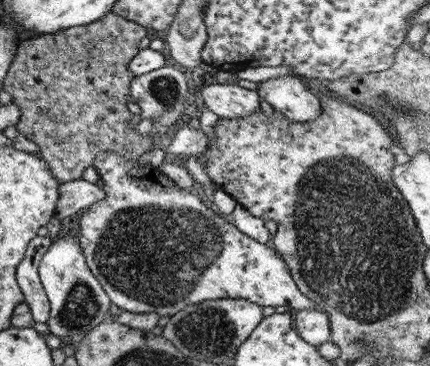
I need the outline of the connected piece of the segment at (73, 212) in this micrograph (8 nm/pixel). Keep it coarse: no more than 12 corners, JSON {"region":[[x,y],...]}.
{"region":[[93,179],[60,182],[54,217],[70,222],[103,199]]}

